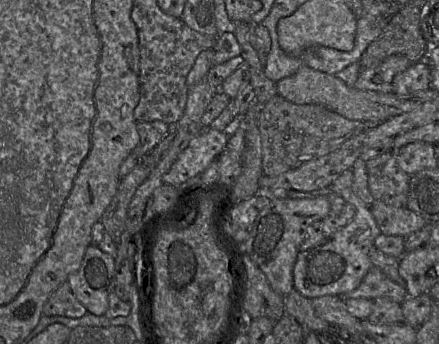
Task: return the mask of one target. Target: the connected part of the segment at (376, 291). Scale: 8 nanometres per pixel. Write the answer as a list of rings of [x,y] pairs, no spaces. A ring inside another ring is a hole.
[[[372,266],[358,287],[341,297],[344,300],[348,298],[387,297],[402,304],[407,298],[407,291],[404,286],[390,280],[378,267]]]

